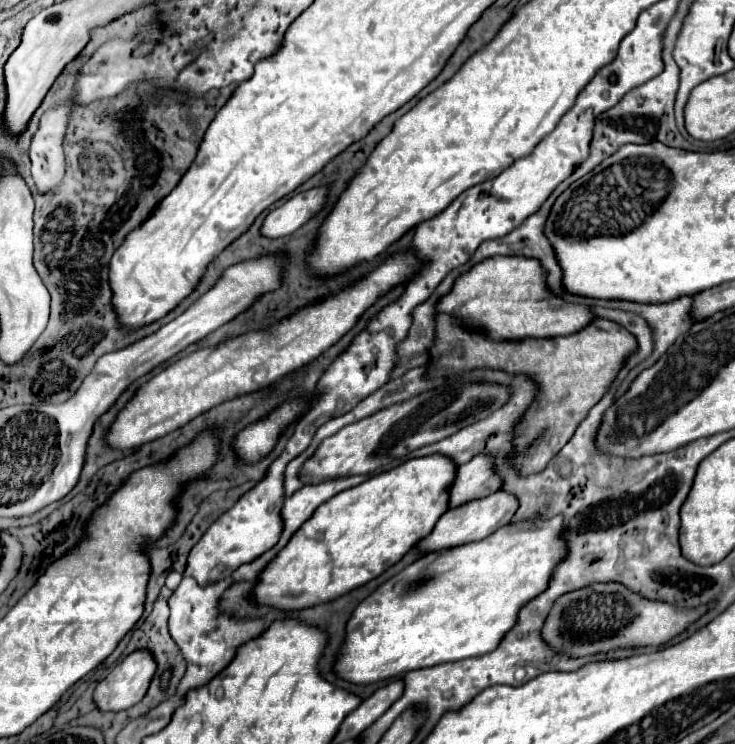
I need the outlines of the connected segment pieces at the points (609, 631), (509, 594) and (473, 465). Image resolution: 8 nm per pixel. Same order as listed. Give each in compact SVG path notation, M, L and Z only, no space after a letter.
M591 585L557 601L545 621L543 637L555 645L557 651L573 657L603 653L615 647L661 645L685 631L701 613L705 613L705 609L673 609L673 605L659 601L645 601L641 595L629 593L623 585Z
M555 515L551 519L531 517L529 521L503 525L481 541L431 551L419 557L415 563L377 587L353 611L347 621L345 645L335 663L337 675L345 681L367 685L399 677L407 671L491 653L517 625L519 611L547 591L557 565L561 565L569 553L563 533L563 515Z
M491 453L475 455L469 463L459 465L457 481L449 491L451 493L449 507L457 507L477 497L487 497L489 493L495 493L501 487L503 487L503 477L495 467L495 457Z

